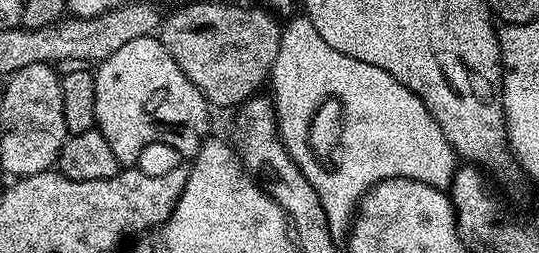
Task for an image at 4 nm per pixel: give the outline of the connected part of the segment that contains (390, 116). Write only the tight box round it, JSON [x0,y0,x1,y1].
[271,16,459,236]

